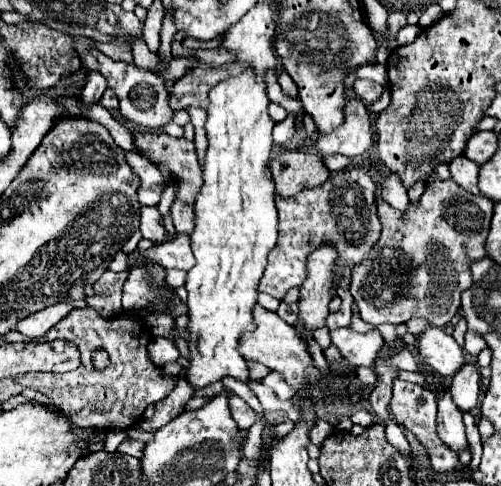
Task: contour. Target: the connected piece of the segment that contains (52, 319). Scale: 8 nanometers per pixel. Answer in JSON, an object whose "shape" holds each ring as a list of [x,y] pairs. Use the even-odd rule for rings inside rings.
{"shape":[[[57,303],[57,305],[45,307],[45,309],[37,311],[35,315],[29,315],[23,321],[19,321],[17,323],[17,331],[21,331],[23,335],[27,335],[31,339],[39,339],[55,323],[59,323],[61,319],[65,319],[71,311],[73,311],[73,305],[69,305],[69,303]]]}

